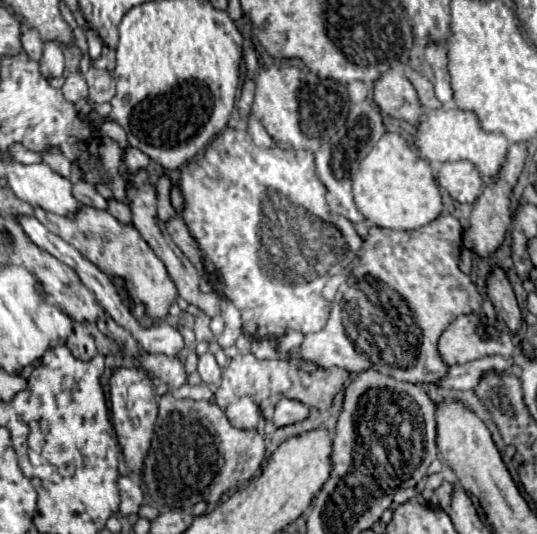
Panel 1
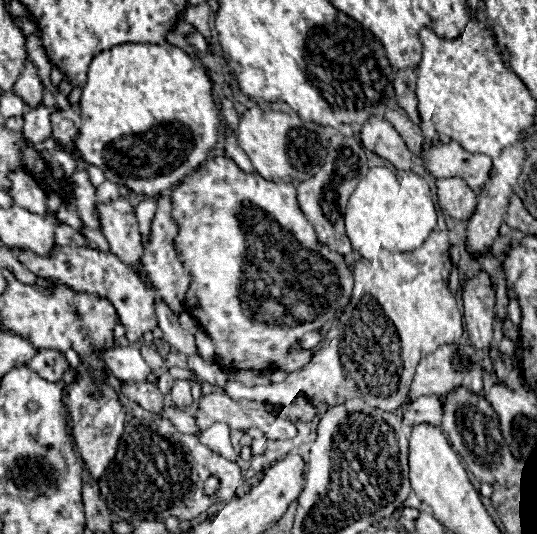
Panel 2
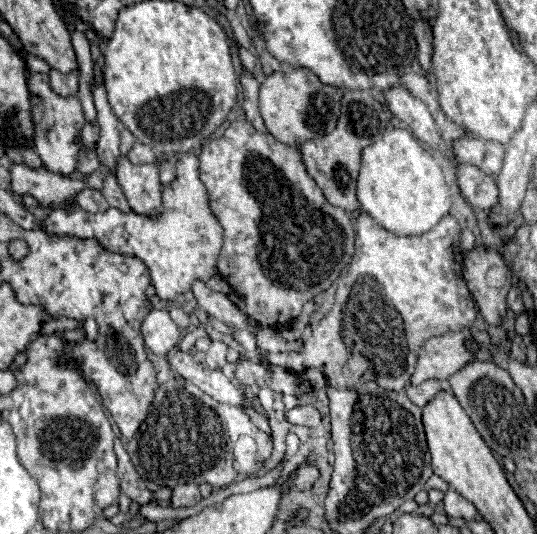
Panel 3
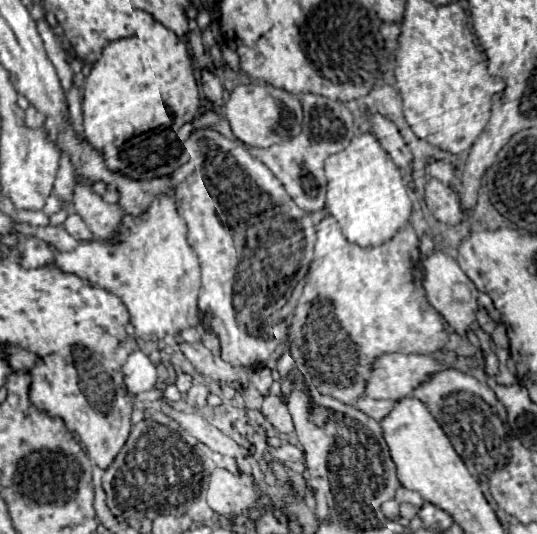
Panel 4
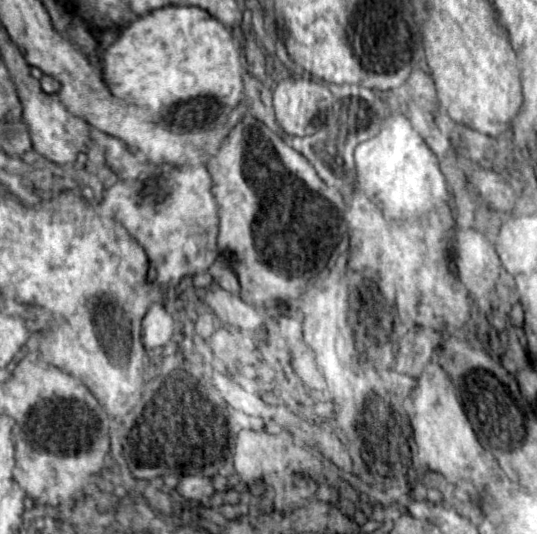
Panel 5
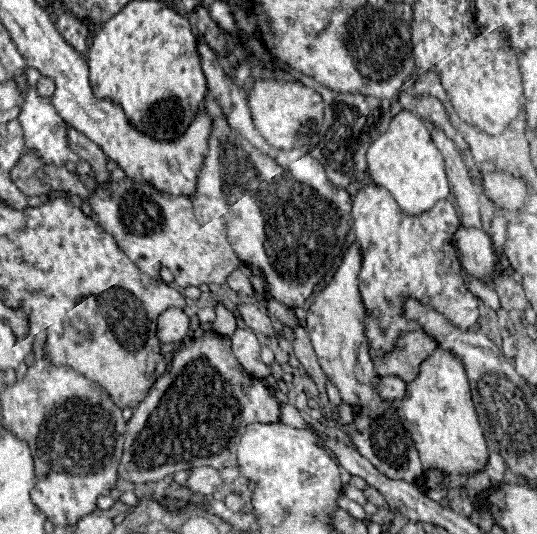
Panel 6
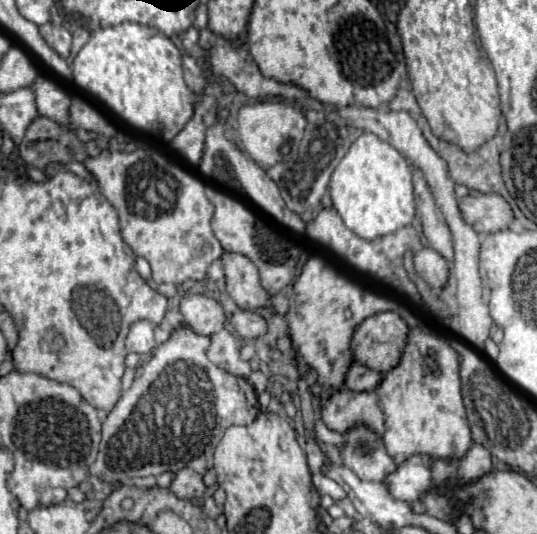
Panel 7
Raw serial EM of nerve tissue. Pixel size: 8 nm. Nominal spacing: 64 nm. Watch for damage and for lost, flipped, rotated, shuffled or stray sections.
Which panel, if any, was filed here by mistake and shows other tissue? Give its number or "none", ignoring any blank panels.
none

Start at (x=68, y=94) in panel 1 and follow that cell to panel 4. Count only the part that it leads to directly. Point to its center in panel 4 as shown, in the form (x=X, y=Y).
(x=34, y=120)

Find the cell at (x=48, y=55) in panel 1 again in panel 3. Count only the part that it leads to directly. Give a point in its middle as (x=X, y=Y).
(x=35, y=65)

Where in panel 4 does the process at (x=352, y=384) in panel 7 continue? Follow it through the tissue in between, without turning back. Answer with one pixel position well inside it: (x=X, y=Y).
(x=376, y=409)

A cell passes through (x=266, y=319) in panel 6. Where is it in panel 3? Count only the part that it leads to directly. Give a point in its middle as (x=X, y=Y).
(x=221, y=307)

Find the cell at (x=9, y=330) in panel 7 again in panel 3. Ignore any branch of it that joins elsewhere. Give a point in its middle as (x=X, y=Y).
(x=65, y=440)

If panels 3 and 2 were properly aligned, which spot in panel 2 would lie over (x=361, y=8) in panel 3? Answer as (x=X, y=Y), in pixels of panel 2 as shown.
(x=339, y=46)

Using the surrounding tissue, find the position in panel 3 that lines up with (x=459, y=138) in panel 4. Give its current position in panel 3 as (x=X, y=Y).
(x=497, y=124)

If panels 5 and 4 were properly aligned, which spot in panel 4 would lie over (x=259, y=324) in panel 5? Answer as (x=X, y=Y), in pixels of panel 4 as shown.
(x=235, y=378)

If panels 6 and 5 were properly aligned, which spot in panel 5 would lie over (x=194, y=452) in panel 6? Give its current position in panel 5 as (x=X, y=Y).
(x=187, y=458)

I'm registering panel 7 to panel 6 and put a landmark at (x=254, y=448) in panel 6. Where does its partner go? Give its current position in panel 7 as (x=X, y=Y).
(x=230, y=454)

